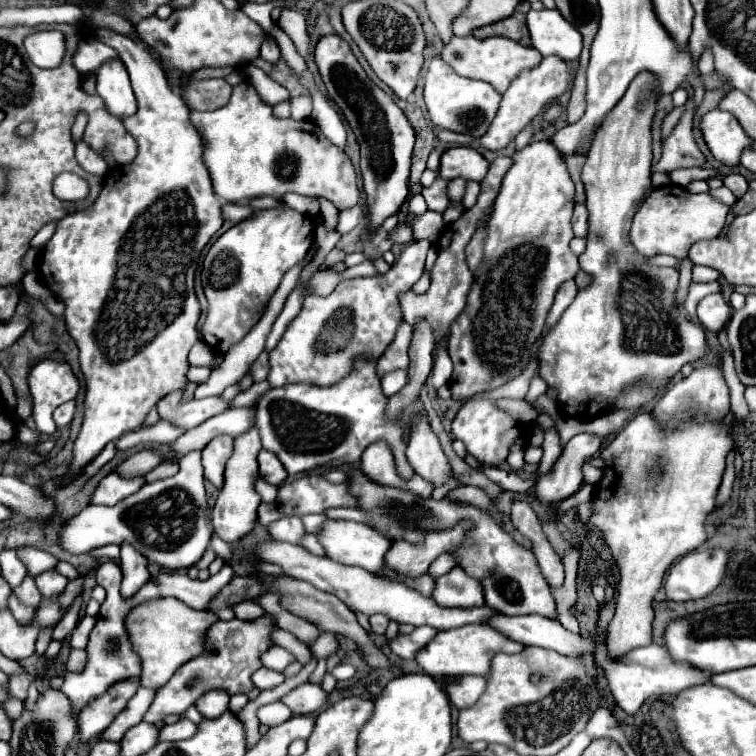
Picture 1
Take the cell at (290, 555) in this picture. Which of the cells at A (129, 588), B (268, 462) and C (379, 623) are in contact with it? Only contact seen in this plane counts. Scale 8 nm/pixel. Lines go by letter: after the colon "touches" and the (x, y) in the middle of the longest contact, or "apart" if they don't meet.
A: apart
B: apart
C: touches (381, 613)

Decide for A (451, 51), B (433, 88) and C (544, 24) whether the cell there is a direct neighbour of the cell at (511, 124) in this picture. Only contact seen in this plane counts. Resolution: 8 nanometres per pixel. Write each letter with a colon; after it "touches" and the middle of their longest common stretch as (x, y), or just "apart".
A: touches (521, 72)
B: touches (493, 119)
C: touches (557, 56)

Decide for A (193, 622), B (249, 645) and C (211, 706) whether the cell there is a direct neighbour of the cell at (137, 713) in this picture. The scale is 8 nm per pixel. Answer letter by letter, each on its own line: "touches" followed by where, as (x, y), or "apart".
A: touches (147, 687)
B: touches (150, 705)
C: apart

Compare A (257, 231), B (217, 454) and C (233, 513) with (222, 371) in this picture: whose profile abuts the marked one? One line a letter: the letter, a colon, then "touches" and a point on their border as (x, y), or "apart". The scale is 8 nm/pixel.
A: touches (268, 301)
B: apart
C: apart

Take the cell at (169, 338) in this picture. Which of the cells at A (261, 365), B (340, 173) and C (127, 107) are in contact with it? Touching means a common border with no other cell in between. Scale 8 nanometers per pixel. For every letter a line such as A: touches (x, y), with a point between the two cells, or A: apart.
A: apart
B: touches (203, 157)
C: touches (131, 88)

